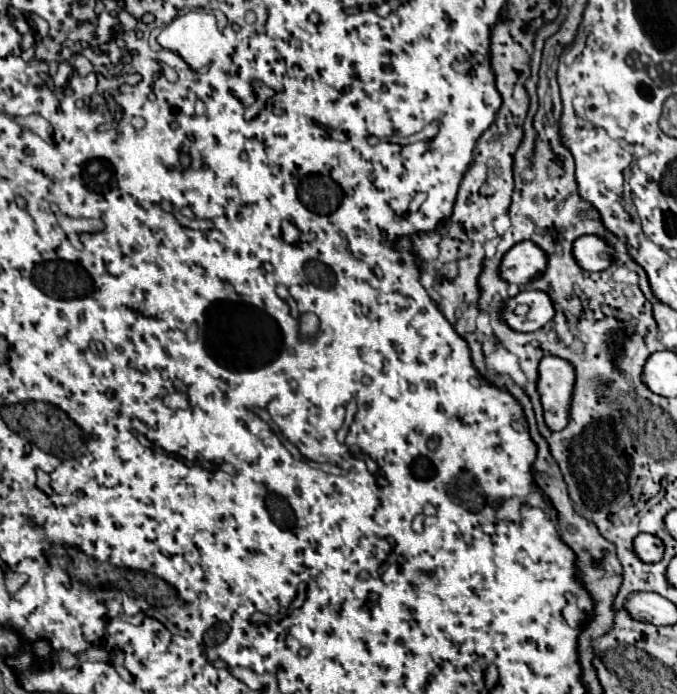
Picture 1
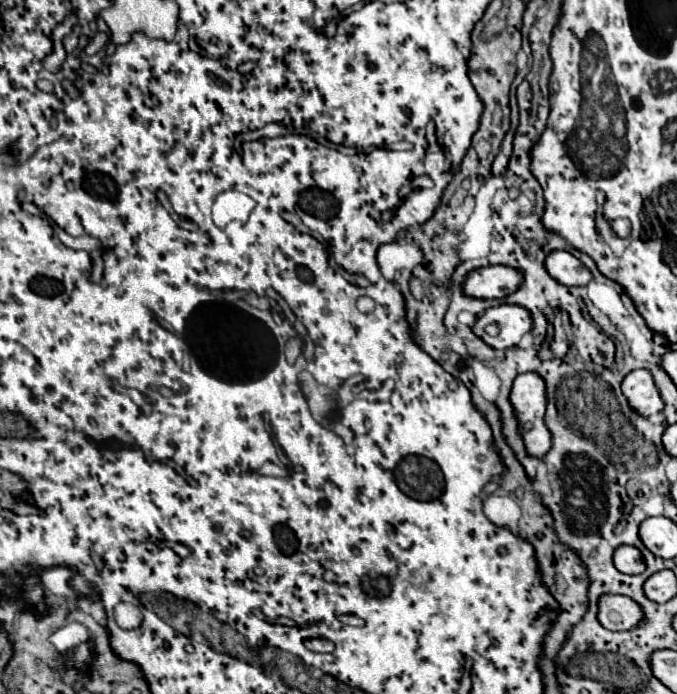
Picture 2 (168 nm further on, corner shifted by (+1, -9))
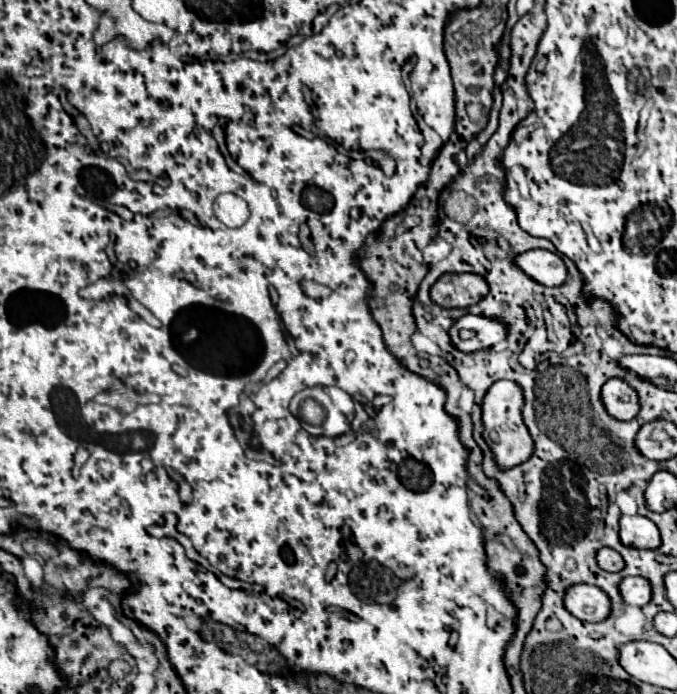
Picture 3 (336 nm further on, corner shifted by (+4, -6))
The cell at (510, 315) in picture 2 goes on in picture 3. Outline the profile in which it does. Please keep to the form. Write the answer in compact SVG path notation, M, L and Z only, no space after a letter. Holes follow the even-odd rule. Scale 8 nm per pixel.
M466 314L460 320L456 320L450 328L450 338L452 344L462 350L462 352L476 352L476 350L486 350L508 336L508 324L498 320L498 318L488 318L488 316L476 316L476 314ZM468 328L474 330L476 336L470 340L460 338L460 330Z

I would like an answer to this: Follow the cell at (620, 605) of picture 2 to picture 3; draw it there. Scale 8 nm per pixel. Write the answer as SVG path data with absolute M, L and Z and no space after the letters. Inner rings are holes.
M576 584L568 588L564 606L584 622L602 622L612 612L610 596L598 586L590 584Z

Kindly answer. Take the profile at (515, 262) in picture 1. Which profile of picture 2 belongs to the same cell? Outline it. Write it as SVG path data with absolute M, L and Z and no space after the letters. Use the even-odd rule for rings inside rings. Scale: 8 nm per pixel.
M505 265L481 267L471 271L461 289L465 295L475 299L505 299L521 285L521 273Z

